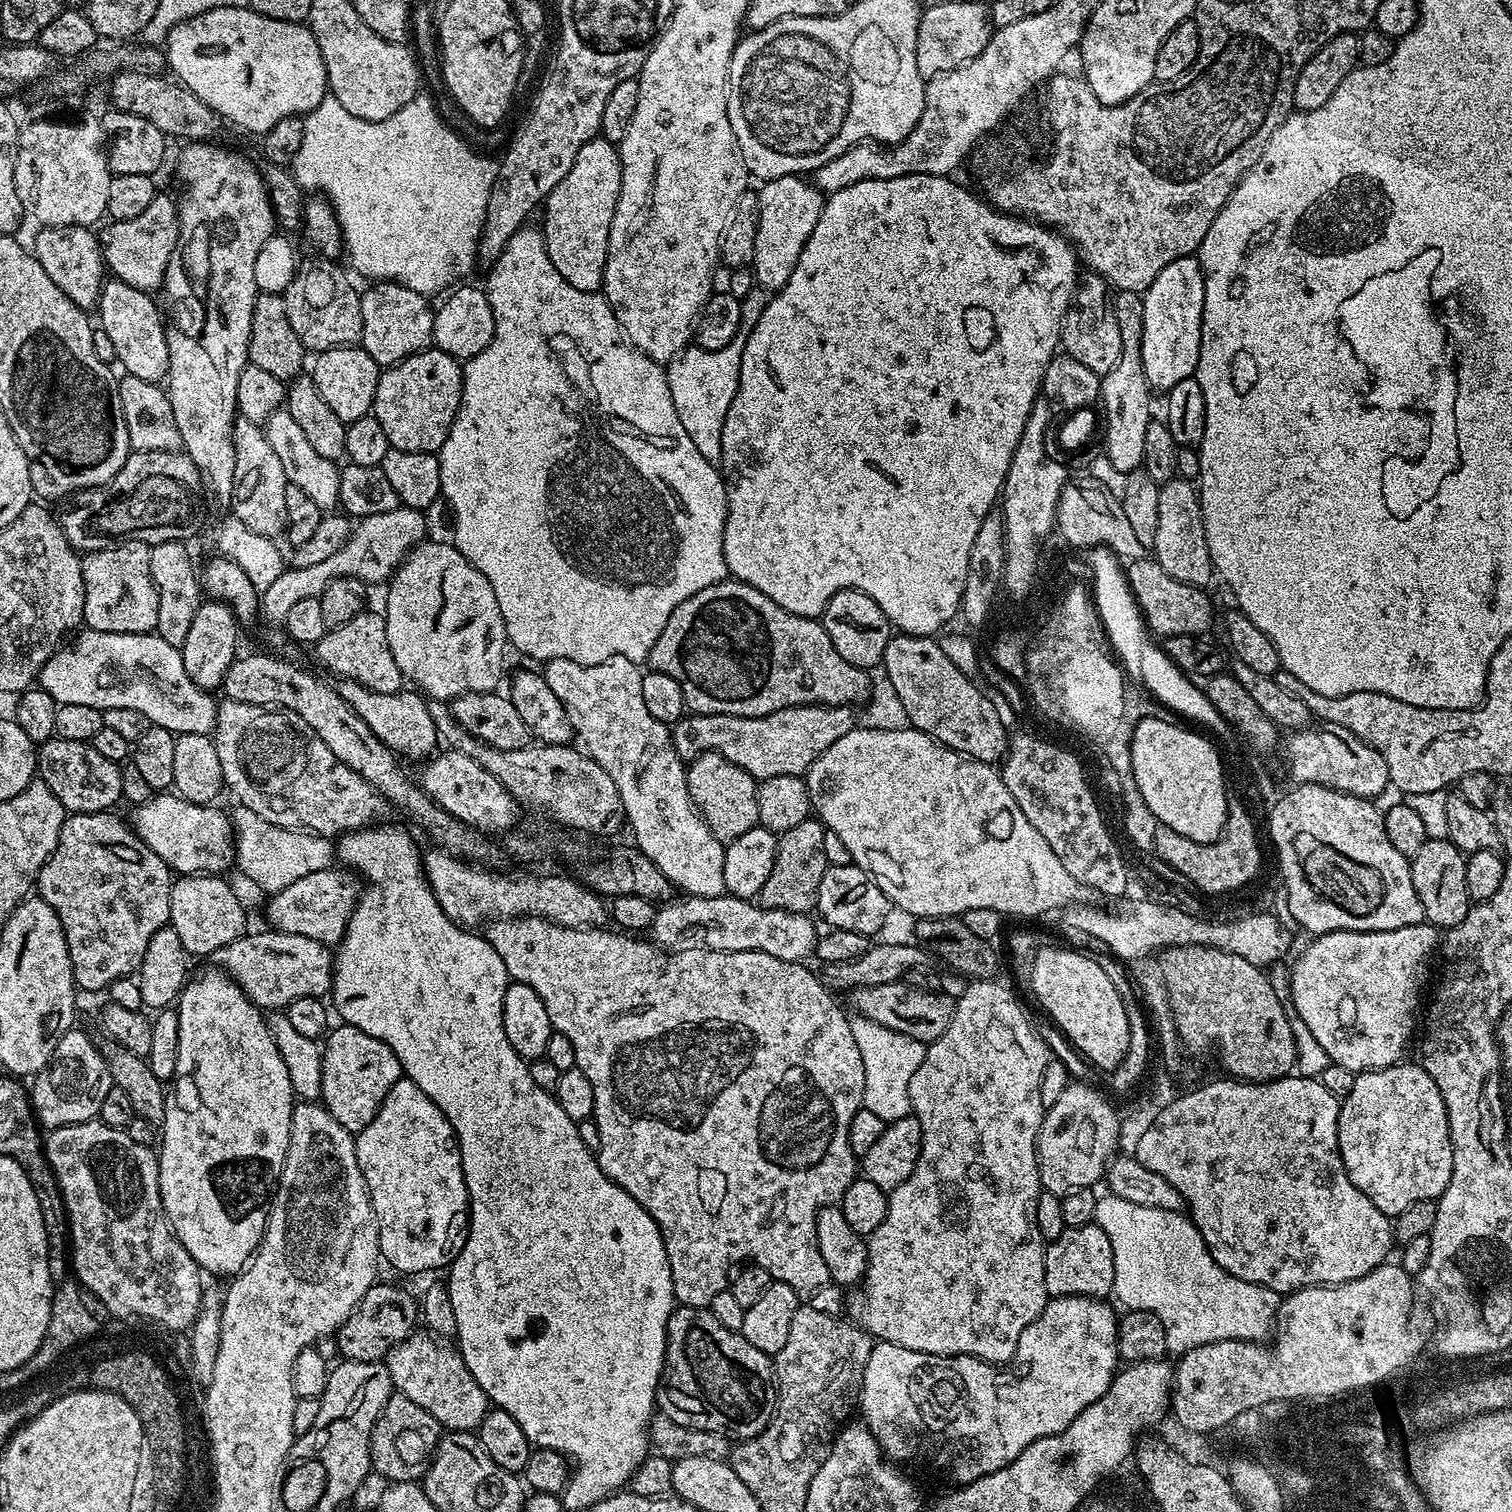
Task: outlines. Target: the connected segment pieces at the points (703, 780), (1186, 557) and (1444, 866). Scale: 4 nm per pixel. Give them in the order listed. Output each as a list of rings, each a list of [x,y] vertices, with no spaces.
[[[703,752],[686,768],[690,798],[696,803],[701,818],[706,822],[710,834],[727,846],[734,838],[742,838],[746,830],[757,827],[758,782],[742,766],[734,766],[730,758],[722,758],[717,752]]]
[[[1175,478],[1161,483],[1158,494],[1158,534],[1154,534],[1151,551],[1162,570],[1166,570],[1170,578],[1178,578],[1178,582],[1208,586],[1214,580],[1214,569],[1210,550],[1206,546],[1206,530],[1200,509],[1200,493],[1193,481],[1191,484],[1188,480]]]
[[[1429,839],[1418,850],[1418,854],[1410,857],[1412,866],[1412,881],[1414,890],[1418,894],[1418,902],[1422,902],[1422,910],[1427,923],[1432,924],[1437,930],[1447,930],[1458,926],[1462,918],[1466,918],[1470,901],[1466,890],[1466,856],[1458,846],[1454,846],[1449,839]]]

